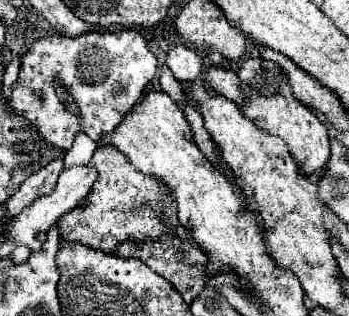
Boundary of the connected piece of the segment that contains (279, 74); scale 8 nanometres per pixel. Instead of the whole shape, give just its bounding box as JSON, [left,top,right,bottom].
[238,57,330,175]

